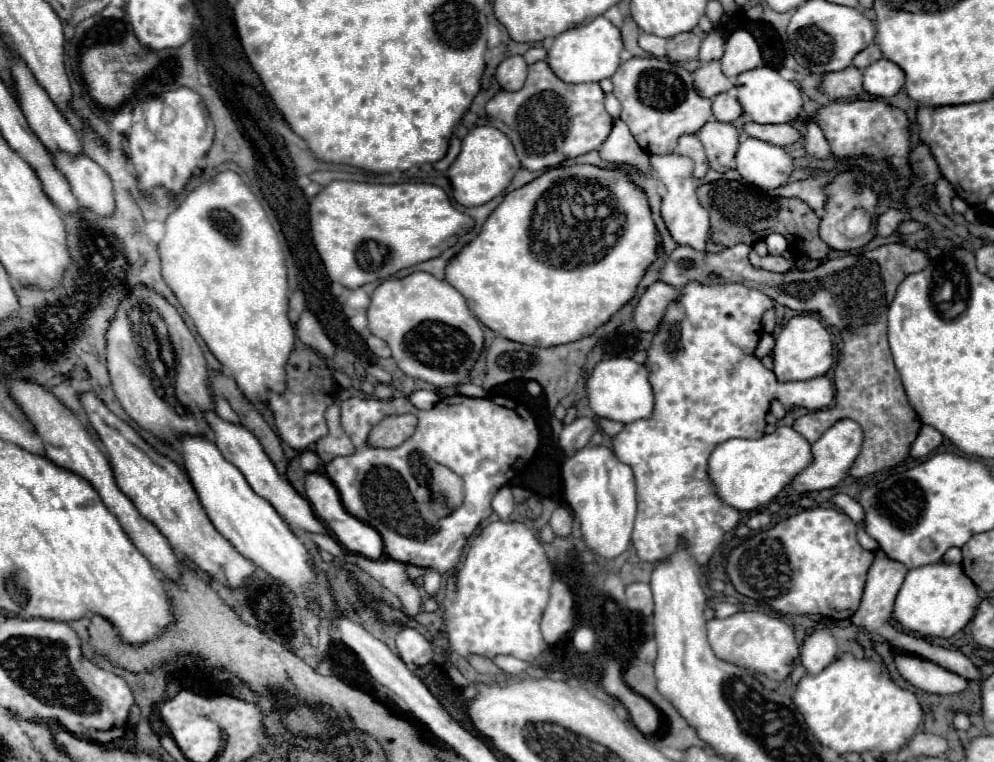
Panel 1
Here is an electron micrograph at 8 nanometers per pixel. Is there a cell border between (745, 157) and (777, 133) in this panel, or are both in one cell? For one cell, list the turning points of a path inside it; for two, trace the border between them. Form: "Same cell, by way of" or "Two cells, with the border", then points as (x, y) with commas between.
Two cells, with the border (744, 136), (753, 136), (758, 140), (765, 140), (766, 142), (785, 147)

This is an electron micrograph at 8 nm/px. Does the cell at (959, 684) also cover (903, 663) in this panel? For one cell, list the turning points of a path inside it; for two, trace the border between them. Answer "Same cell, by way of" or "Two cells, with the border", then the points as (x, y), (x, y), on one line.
Same cell, by way of (931, 684)

